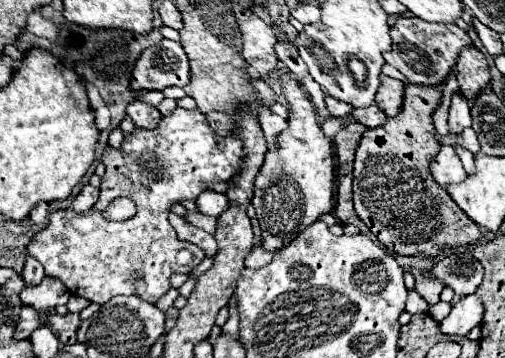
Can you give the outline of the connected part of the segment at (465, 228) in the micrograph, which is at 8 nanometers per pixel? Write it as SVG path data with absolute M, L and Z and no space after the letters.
M407 85L401 113L389 117L383 127L367 129L355 155L355 211L377 239L399 255L433 259L449 249L473 245L483 237L479 225L455 205L449 193L439 187L429 173L429 163L439 153L431 119L439 101L441 87Z

